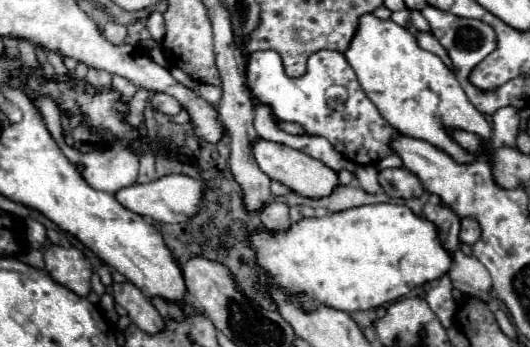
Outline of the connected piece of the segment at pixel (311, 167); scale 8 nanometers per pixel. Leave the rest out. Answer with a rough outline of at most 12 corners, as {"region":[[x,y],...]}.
{"region":[[253,141],[257,165],[299,195],[319,199],[337,185],[321,161],[287,145]]}

